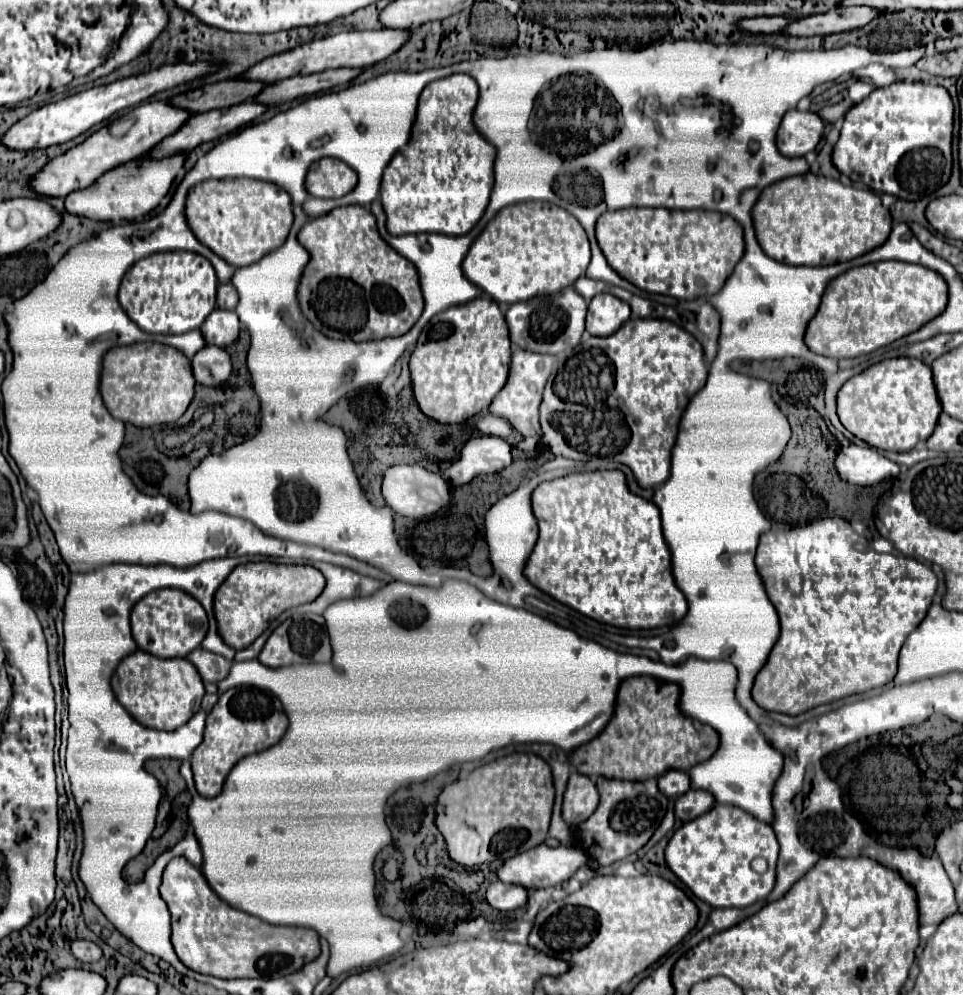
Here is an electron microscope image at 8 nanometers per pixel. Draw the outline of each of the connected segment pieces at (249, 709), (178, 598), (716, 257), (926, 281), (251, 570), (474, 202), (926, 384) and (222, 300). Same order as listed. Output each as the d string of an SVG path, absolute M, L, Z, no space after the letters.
M233 687L221 693L217 705L207 713L203 743L191 755L197 791L203 797L219 795L225 777L239 759L269 749L285 735L285 731L287 715L281 707L281 701L273 693L255 687Z
M157 589L145 595L131 611L131 633L139 649L155 657L187 657L207 633L207 615L199 601L179 589Z
M617 209L597 219L595 235L607 263L627 281L649 293L663 293L677 299L695 299L715 295L731 275L745 249L742 227L729 215L717 211L681 211L681 209Z
M879 261L853 267L829 281L821 305L805 331L805 345L813 353L833 359L867 355L885 347L943 313L947 283L939 273L903 261Z
M245 563L223 581L223 587L215 593L215 619L221 639L235 651L249 647L265 629L267 623L279 617L283 611L309 603L319 597L325 587L321 571L311 565L277 565L277 563Z
M455 73L437 79L423 89L417 105L417 117L411 129L411 139L393 155L381 179L381 203L387 215L387 231L391 235L405 233L465 235L481 219L493 187L495 147L477 133L471 121L477 97L479 97L477 83L467 73Z
M909 357L885 359L875 363L863 373L851 377L837 393L837 415L843 427L851 431L857 439L865 441L867 445L883 451L897 451L897 453L911 451L919 441L925 441L933 433L939 413L941 413L941 407L933 385L931 369L919 363L919 359L909 359Z
M231 283L217 287L217 307L219 309L235 309L237 301L239 301L239 297L237 297L237 291Z

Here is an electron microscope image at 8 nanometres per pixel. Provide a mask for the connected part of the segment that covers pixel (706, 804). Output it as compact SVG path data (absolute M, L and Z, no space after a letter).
M689 789L685 795L679 795L675 799L675 817L679 817L681 821L691 821L703 815L705 811L709 811L713 805L715 805L715 799L711 793Z

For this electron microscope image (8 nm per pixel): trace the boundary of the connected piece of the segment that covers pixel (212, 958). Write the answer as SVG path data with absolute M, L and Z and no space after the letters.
M175 857L165 867L163 883L161 883L161 897L171 911L173 949L175 949L177 957L185 963L185 967L191 967L193 971L207 973L207 975L221 977L221 979L241 979L241 977L269 979L275 973L279 973L279 977L289 975L291 971L297 971L307 961L311 961L319 955L319 937L313 929L269 925L269 923L261 921L259 917L251 917L249 913L233 909L231 905L227 905L223 899L219 899L215 895L215 891L209 887L203 873L199 869L195 869L185 857Z

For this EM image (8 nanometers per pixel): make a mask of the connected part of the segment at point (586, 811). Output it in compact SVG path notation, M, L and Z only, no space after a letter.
M571 773L563 795L563 807L561 807L563 821L569 827L581 823L591 815L591 811L595 811L597 803L599 803L599 793L595 783L585 775Z

